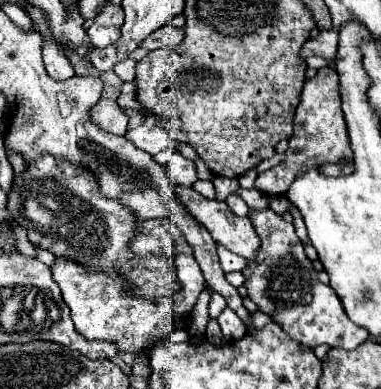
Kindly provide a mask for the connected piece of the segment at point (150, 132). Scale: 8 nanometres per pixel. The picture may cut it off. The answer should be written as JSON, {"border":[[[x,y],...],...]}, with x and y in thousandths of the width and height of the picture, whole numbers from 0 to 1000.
{"border":[[[386,298],[365,329],[333,334],[328,355],[339,355],[339,365],[365,386],[381,386],[386,396],[402,401],[454,370],[454,360],[438,350],[438,339],[428,334],[423,314],[407,298]]]}

